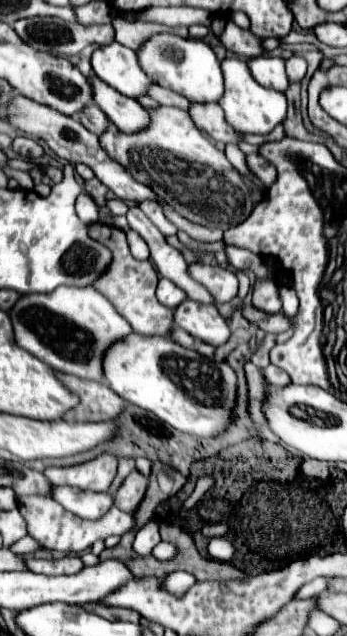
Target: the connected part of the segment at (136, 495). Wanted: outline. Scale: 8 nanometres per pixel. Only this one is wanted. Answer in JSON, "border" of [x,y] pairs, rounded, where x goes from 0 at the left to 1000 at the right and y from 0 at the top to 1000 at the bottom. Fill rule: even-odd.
{"border":[[[392,736],[375,742],[375,748],[346,761],[346,767],[334,770],[329,777],[329,796],[340,796],[346,802],[380,808],[403,786],[415,783],[415,774],[421,774],[421,764],[427,764],[427,752],[409,748]]]}

